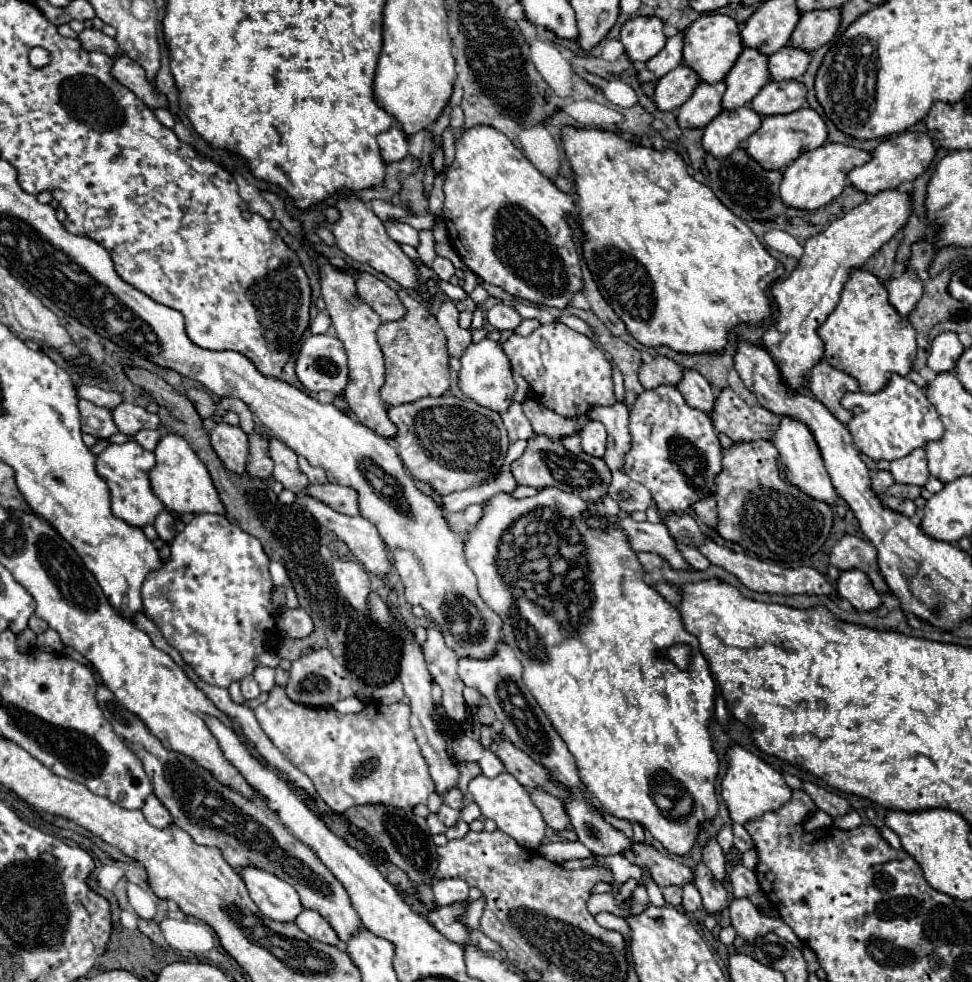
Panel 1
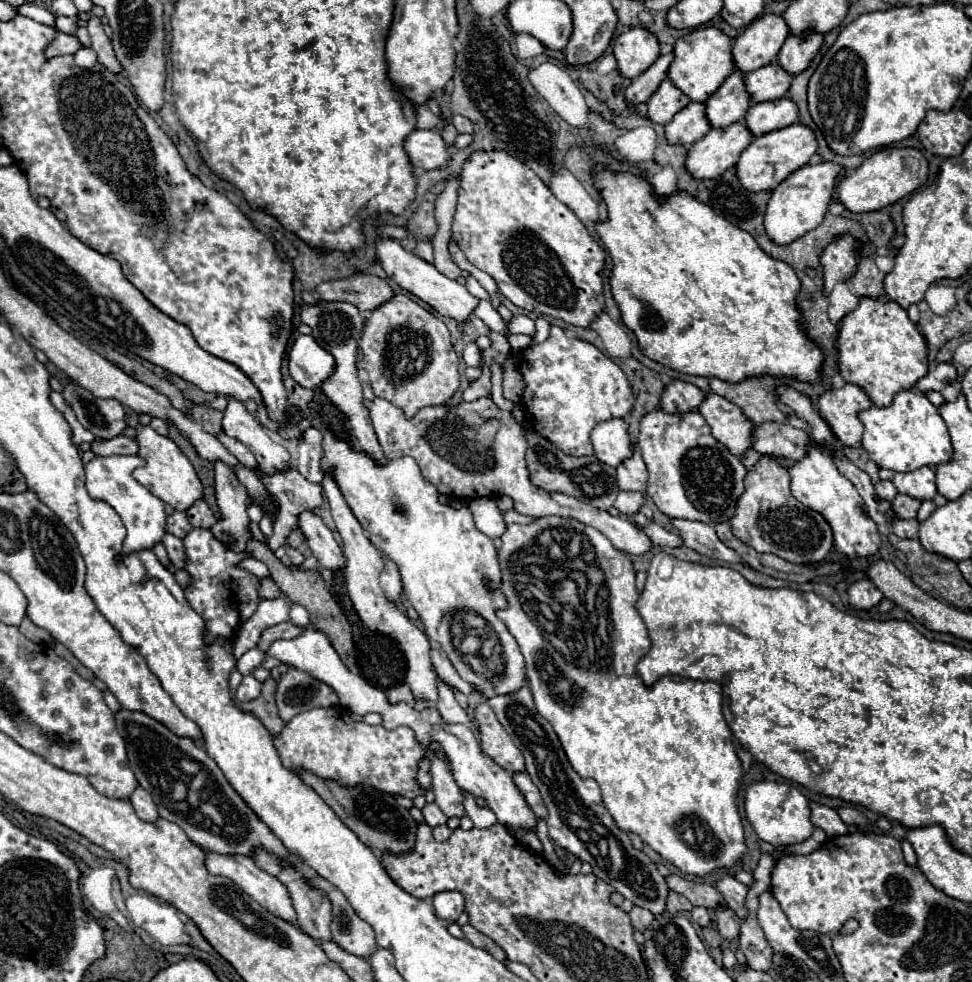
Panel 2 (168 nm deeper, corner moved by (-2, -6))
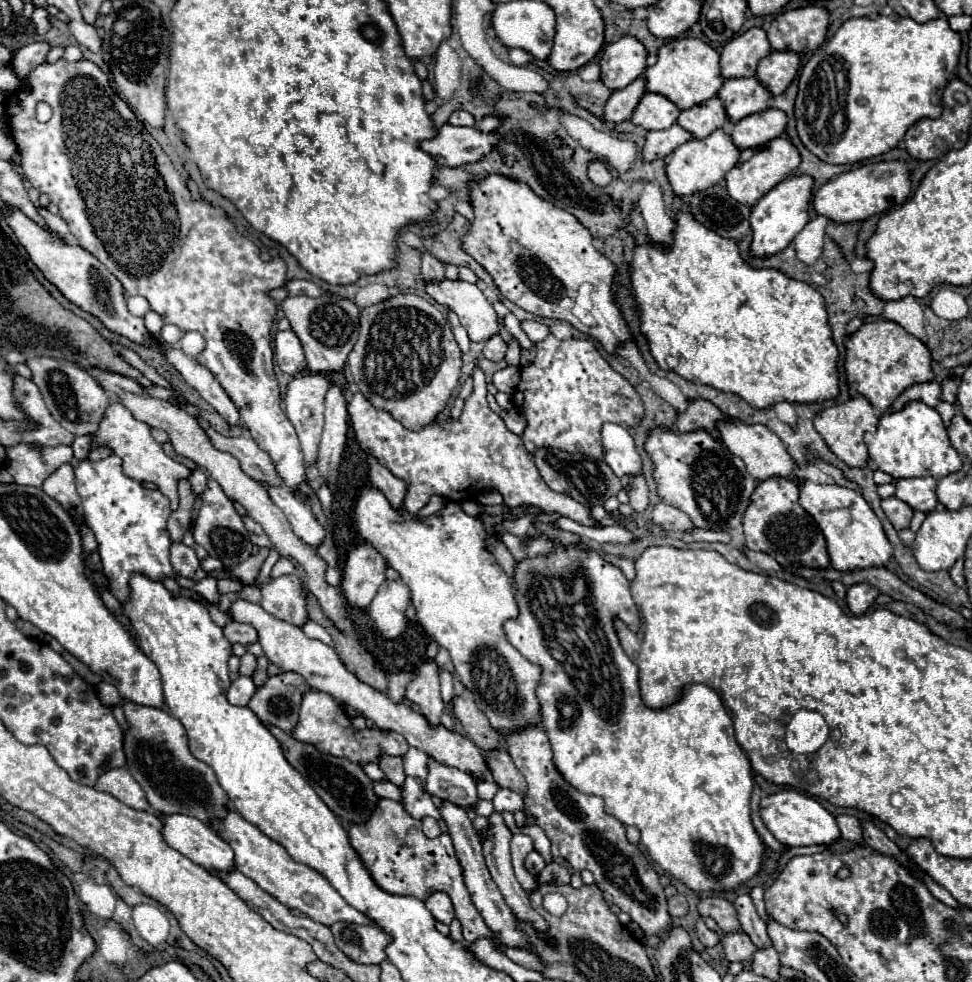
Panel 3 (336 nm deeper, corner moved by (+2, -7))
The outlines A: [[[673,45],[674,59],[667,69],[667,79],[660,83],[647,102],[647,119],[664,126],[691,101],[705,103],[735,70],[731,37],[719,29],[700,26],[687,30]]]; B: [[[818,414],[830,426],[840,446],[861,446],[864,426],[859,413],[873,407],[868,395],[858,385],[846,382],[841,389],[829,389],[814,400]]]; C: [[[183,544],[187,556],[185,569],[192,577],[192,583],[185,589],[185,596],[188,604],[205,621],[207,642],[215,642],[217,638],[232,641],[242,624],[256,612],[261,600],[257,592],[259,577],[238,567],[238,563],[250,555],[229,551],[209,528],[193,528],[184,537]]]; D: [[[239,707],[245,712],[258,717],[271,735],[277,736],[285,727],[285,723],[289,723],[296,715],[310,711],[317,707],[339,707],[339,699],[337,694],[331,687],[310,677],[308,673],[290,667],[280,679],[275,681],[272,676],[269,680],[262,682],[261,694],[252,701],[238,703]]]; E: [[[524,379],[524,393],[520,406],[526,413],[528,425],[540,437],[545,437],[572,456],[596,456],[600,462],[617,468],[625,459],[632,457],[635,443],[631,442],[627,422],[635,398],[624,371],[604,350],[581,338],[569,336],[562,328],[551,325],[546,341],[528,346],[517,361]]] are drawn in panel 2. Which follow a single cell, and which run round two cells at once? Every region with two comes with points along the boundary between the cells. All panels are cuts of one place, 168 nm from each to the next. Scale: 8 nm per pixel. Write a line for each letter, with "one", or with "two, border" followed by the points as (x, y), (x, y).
A: two, border (667, 80), (679, 88), (691, 100)
B: one
C: one
D: two, border (277, 682), (274, 691), (274, 701), (278, 715), (285, 722)
E: two, border (624, 420), (619, 417), (609, 418), (599, 422), (591, 430), (590, 441), (595, 455)

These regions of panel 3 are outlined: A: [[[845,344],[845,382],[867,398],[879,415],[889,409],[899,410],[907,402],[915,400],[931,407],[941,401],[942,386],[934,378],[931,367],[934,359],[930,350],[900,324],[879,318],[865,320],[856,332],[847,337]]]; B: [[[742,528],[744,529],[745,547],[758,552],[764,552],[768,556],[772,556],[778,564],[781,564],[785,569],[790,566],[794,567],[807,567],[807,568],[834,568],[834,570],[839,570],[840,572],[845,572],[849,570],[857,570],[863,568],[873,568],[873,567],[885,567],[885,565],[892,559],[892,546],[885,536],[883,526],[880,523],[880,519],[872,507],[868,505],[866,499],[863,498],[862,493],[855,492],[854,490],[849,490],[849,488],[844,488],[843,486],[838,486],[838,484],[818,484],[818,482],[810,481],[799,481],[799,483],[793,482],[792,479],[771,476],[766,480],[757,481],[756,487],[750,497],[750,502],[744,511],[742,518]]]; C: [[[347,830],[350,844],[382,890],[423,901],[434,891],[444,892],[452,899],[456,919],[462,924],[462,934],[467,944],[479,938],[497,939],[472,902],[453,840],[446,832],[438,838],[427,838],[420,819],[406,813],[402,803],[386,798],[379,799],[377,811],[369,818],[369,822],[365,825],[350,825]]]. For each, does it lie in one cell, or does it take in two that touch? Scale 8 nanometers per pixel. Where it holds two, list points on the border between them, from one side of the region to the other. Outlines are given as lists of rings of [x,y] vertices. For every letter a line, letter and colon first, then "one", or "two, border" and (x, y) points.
A: two, border (934, 379), (910, 385), (891, 404), (891, 408)
B: two, border (799, 483), (799, 505), (814, 520), (821, 531), (825, 539), (827, 556), (831, 566)
C: one

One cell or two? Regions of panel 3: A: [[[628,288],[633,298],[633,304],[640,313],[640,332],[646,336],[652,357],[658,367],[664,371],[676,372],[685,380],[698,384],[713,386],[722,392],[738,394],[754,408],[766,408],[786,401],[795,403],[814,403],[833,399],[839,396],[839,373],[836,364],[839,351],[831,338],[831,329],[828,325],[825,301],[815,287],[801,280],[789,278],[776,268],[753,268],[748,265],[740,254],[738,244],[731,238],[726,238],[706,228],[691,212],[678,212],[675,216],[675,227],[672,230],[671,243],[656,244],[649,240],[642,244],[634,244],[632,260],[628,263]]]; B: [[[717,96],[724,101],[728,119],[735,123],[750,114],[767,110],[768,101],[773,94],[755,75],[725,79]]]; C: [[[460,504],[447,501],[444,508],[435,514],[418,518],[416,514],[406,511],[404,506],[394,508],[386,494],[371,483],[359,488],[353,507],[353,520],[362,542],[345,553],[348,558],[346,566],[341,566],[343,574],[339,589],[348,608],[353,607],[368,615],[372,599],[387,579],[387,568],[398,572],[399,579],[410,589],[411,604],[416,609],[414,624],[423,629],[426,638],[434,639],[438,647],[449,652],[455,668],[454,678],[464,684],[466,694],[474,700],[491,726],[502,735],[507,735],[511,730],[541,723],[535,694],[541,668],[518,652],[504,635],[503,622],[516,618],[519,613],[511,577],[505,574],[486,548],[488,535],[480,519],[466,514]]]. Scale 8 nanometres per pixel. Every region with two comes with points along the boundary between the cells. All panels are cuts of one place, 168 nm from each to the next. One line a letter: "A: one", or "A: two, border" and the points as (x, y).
A: one
B: one
C: two, border (362, 542), (368, 542), (389, 566)

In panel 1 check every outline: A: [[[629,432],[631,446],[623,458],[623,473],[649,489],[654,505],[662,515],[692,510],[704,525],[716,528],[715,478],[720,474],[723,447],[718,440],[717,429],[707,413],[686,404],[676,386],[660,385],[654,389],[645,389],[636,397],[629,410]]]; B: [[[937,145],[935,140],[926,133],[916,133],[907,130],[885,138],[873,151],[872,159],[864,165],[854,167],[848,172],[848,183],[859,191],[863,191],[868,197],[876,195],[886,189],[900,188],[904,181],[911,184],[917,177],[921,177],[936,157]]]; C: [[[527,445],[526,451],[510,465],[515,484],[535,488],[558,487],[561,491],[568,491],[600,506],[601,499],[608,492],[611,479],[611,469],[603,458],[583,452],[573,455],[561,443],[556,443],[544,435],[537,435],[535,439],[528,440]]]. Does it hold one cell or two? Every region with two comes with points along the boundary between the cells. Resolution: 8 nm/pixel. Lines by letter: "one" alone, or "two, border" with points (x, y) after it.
A: two, border (713, 494), (708, 493), (699, 498), (690, 507), (691, 509)
B: one
C: one

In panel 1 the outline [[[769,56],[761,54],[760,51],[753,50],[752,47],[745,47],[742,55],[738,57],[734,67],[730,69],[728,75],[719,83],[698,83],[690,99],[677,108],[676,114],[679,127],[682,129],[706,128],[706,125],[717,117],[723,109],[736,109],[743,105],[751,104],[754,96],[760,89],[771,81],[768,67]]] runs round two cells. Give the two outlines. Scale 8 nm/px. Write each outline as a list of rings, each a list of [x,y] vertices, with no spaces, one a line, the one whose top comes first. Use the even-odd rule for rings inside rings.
[[[745,47],[734,67],[723,79],[725,82],[723,109],[732,110],[751,104],[760,89],[771,81],[768,59],[769,56],[761,54],[760,51]]]
[[[725,82],[698,83],[690,99],[677,108],[679,127],[682,129],[706,128],[706,125],[723,111]]]

